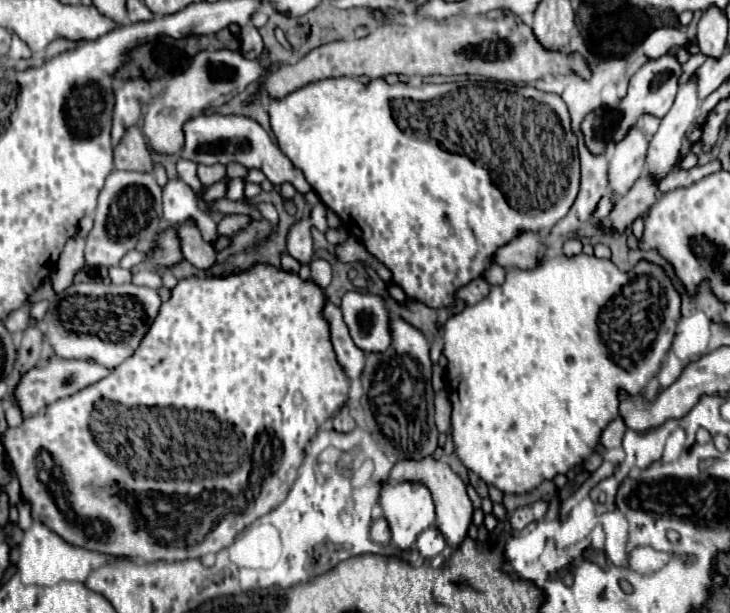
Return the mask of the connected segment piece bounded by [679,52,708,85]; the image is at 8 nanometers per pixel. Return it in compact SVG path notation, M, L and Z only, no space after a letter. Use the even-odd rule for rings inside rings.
M701 52L695 55L691 55L689 60L683 64L682 74L679 77L679 84L681 85L686 82L692 73L707 59L708 57L704 54L701 54Z

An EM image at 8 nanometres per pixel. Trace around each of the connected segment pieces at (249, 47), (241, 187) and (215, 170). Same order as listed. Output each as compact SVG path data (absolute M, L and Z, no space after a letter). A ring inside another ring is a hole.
M255 26L241 28L241 52L247 58L257 58L261 54L261 34Z
M231 178L231 180L227 182L225 198L227 198L227 200L233 200L233 202L239 202L239 200L249 202L249 200L245 198L245 180L243 180L243 178Z
M201 164L197 168L197 176L199 176L199 180L201 180L203 186L211 186L211 184L221 182L223 178L227 178L227 168L223 164L213 164L213 166Z

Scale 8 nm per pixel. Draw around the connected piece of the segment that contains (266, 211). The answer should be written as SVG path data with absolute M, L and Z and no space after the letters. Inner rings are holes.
M255 204L253 208L259 210L259 212L263 214L263 218L269 220L271 224L277 224L277 222L279 222L279 214L277 214L277 210L275 210L273 204Z

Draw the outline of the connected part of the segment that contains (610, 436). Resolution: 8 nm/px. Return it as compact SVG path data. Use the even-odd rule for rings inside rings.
M621 416L615 418L615 420L603 430L603 434L601 434L601 444L603 444L607 450L621 446L621 440L623 440L625 430L627 430L627 426L625 426L623 418L621 418Z

